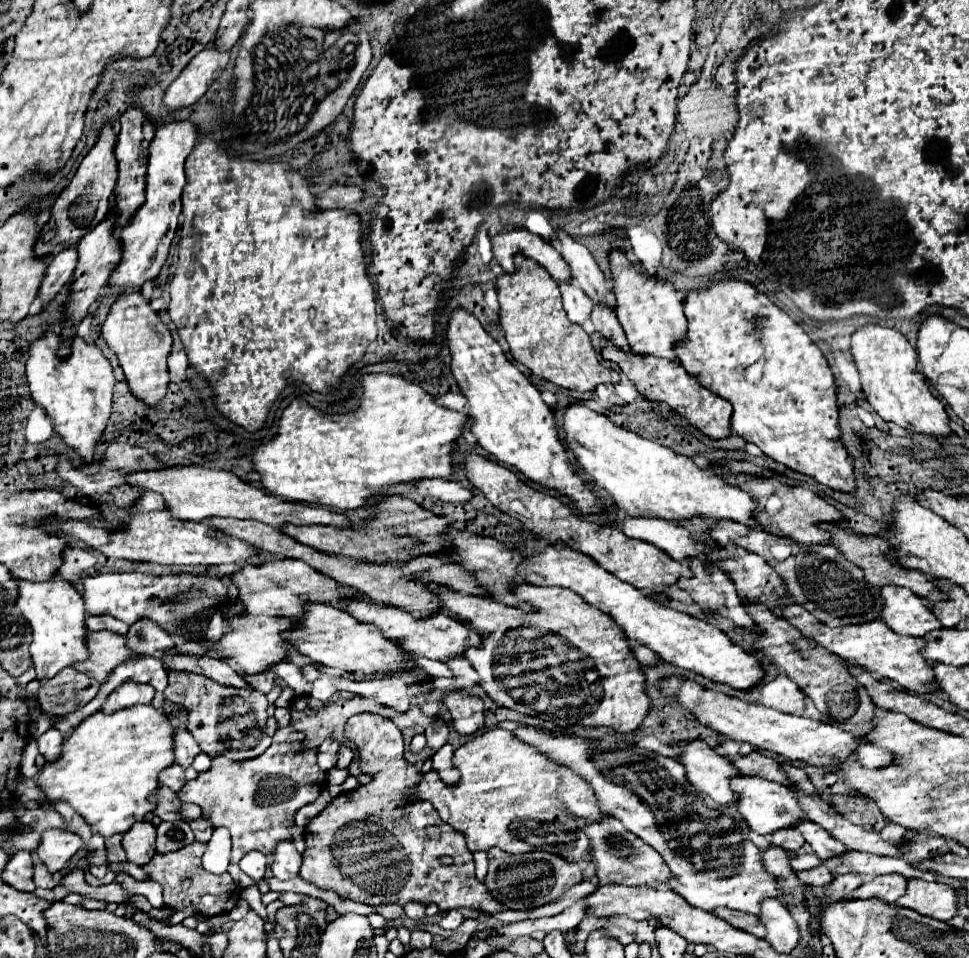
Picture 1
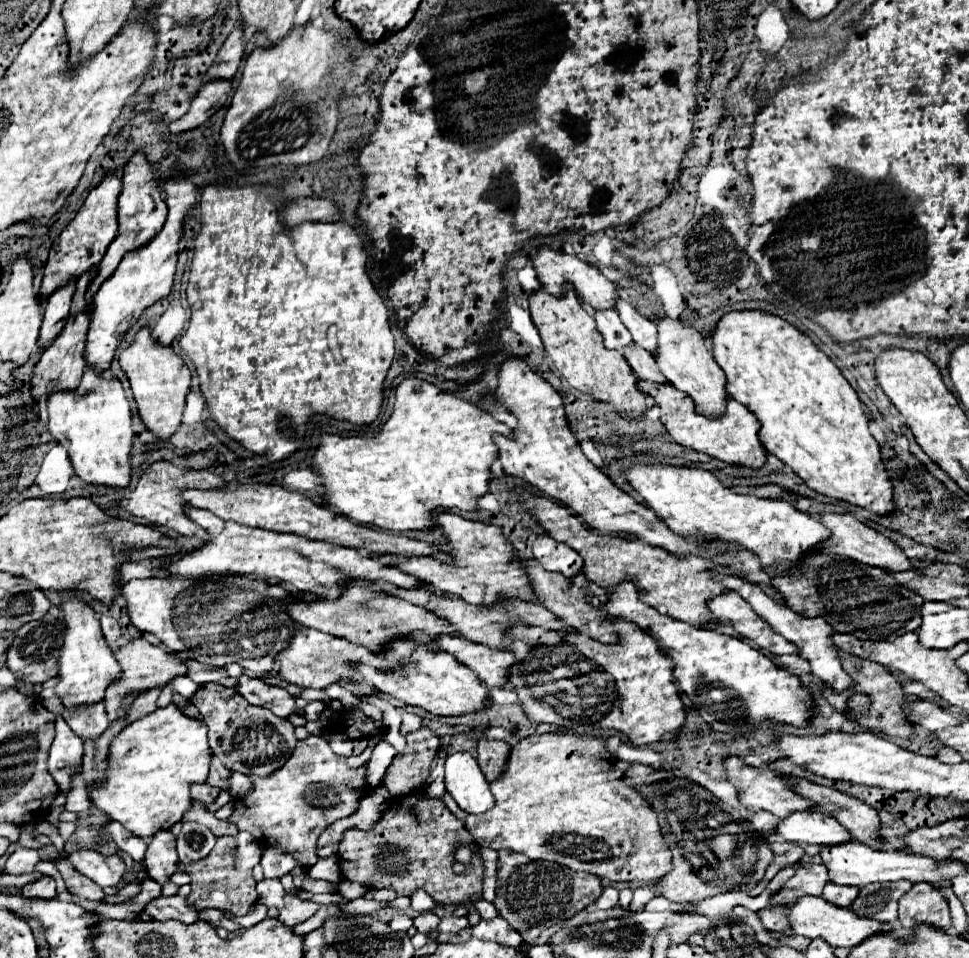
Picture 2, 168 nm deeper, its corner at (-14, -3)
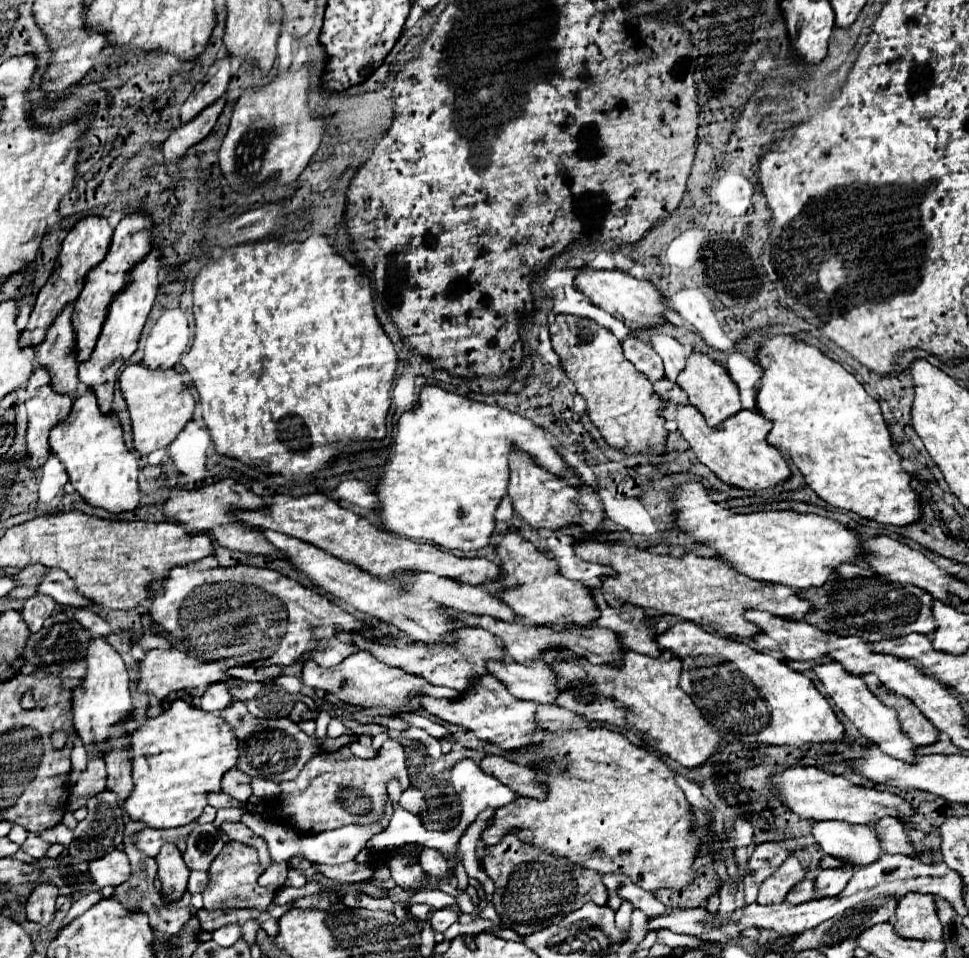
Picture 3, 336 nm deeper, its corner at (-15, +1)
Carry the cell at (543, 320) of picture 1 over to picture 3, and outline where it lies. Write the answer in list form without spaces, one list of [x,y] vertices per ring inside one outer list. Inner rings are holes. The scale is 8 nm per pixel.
[[[559,314],[549,328],[553,350],[559,354],[561,366],[577,394],[587,400],[589,420],[601,432],[605,442],[625,454],[665,454],[669,432],[665,430],[665,418],[659,414],[659,398],[653,398],[653,384],[641,374],[635,374],[635,366],[625,360],[619,340],[597,322],[567,314]]]

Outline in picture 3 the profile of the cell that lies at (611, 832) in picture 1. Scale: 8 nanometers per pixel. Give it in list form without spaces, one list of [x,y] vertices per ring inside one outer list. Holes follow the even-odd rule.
[[[623,902],[621,908],[619,908],[617,914],[615,914],[615,924],[617,924],[617,928],[629,930],[629,926],[631,926],[631,912],[633,912],[633,906],[631,906],[629,902]]]

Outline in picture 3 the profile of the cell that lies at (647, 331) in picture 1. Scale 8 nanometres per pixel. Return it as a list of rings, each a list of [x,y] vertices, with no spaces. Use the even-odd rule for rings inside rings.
[[[691,352],[691,356],[687,358],[687,368],[683,370],[683,374],[679,374],[679,382],[677,384],[687,392],[689,404],[695,406],[705,416],[705,420],[707,420],[707,424],[711,428],[719,426],[721,422],[725,422],[727,418],[735,416],[741,410],[737,384],[731,380],[727,370],[721,364],[713,362],[707,354]]]

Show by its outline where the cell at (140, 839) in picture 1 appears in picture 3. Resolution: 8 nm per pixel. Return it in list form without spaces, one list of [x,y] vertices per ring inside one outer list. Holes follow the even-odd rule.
[[[165,844],[155,860],[159,864],[159,880],[163,882],[161,894],[169,900],[179,900],[187,890],[187,880],[191,872],[183,862],[181,852],[175,844]]]

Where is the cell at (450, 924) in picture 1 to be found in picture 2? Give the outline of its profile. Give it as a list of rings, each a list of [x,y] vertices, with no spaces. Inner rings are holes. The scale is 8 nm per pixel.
[[[444,916],[442,920],[440,920],[440,926],[438,926],[438,930],[440,932],[460,932],[462,928],[466,928],[466,926],[470,926],[470,922],[468,922],[468,918],[466,916],[462,916],[462,918],[456,918],[456,916]]]

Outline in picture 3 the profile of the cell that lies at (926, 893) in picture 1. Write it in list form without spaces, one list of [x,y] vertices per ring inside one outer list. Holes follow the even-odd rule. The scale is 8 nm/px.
[[[907,894],[897,904],[895,912],[895,934],[913,940],[939,940],[943,926],[937,918],[935,898],[929,894]]]

